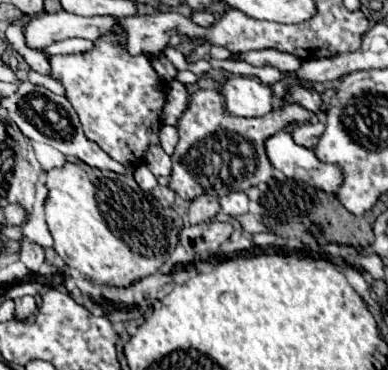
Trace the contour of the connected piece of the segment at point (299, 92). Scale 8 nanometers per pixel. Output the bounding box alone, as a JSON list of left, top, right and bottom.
[287,83,321,113]

